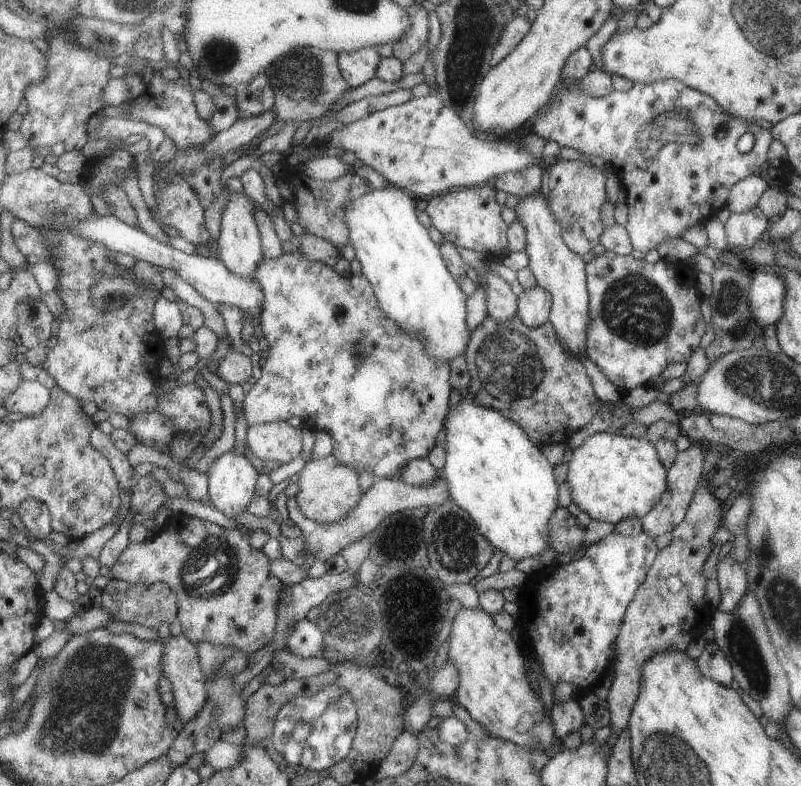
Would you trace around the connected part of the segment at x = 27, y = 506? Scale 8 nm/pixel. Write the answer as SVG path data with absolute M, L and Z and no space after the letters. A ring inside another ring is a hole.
M29 497L25 499L17 510L21 521L28 530L35 536L36 540L44 540L48 543L49 532L52 528L52 512L46 502Z

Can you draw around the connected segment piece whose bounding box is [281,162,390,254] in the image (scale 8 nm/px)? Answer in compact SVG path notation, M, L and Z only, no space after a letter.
M303 164L286 166L282 174L293 192L292 204L298 214L297 224L310 235L324 238L329 241L337 250L338 254L342 246L348 242L348 226L344 221L344 210L349 202L359 198L372 190L387 188L390 184L385 180L384 175L368 166L349 166L347 172L337 180L323 182L309 178L303 170Z

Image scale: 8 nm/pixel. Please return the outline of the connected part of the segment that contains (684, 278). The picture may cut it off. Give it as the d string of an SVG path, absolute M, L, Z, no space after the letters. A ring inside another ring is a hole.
M604 251L602 254L591 259L586 266L586 271L589 322L587 330L587 349L584 350L584 354L599 368L605 375L605 378L617 387L620 393L627 393L636 386L653 387L657 376L659 376L663 368L671 363L687 363L689 362L689 358L693 358L693 354L697 354L697 350L701 350L699 342L701 342L701 337L705 334L705 328L710 324L709 318L705 318L705 314L701 314L703 296L701 295L701 290L697 289L697 272L691 271L690 268L685 265L670 263L661 258L655 263L647 263L643 259L633 259L630 254L616 255L611 251Z

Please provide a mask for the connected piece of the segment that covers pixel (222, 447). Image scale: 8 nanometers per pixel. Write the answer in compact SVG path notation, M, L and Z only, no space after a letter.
M222 394L219 397L222 413L222 430L221 435L213 441L213 443L205 450L202 457L196 462L192 468L197 471L206 473L213 459L220 456L222 453L232 449L234 445L234 405L231 402L228 394Z

